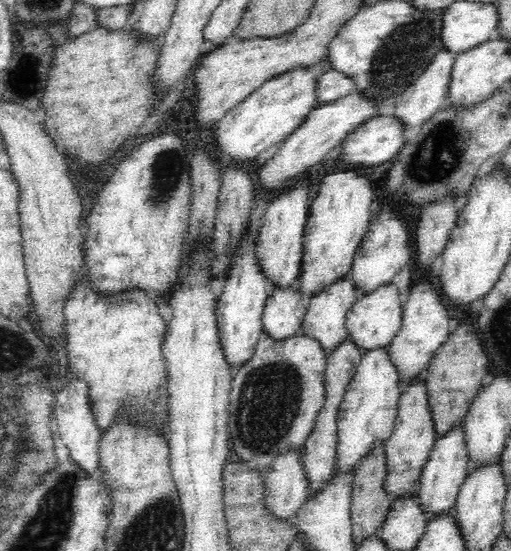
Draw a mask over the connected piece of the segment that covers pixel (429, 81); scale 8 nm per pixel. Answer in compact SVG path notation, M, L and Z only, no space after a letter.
M442 46L434 54L429 66L426 66L424 72L416 78L416 82L404 88L402 94L394 97L394 115L398 115L407 124L408 130L422 124L432 114L438 112L439 109L446 108L448 105L450 80L452 79L452 70L457 55L452 49Z

